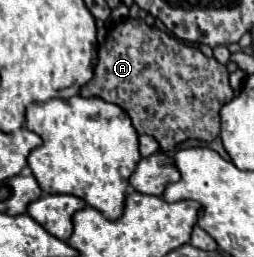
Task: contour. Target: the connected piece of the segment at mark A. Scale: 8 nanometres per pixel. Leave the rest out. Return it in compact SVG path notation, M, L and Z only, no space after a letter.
M125 19L107 33L105 43L99 47L97 65L93 71L93 79L85 83L79 91L81 97L99 97L109 103L119 105L133 121L137 133L145 133L157 139L159 147L165 153L173 153L175 147L193 137L201 141L213 141L219 135L221 119L219 111L229 99L233 99L235 91L229 85L229 71L217 59L205 57L199 47L185 45L175 37L167 35L157 27L149 27L141 19Z

